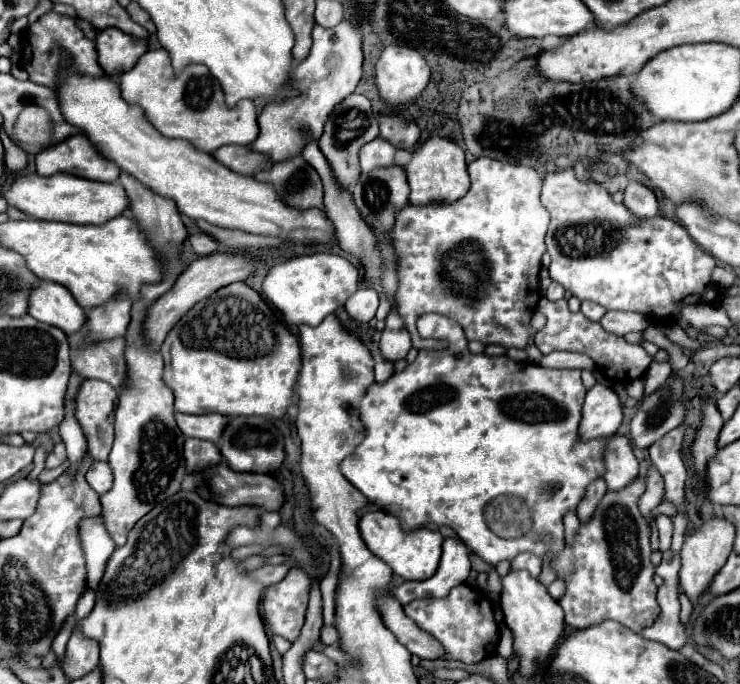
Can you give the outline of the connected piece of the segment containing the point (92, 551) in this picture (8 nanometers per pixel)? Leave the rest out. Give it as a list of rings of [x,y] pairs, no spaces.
[[[102,514],[84,518],[80,524],[80,546],[86,560],[86,586],[98,592],[102,576],[106,572],[106,564],[116,550],[114,540],[106,530]]]

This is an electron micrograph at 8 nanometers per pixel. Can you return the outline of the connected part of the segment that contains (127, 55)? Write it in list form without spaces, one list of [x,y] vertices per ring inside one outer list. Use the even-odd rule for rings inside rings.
[[[106,28],[96,38],[98,64],[106,76],[118,78],[120,74],[134,68],[138,58],[148,50],[146,40],[134,40],[116,28]]]

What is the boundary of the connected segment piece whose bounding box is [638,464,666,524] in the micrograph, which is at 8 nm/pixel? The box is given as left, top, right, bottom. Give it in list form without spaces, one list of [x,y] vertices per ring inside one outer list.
[[[650,464],[648,476],[644,478],[644,482],[646,482],[646,490],[640,496],[638,506],[640,506],[642,516],[648,520],[648,524],[652,524],[652,510],[660,506],[660,502],[664,500],[664,494],[666,494],[664,478],[660,476],[660,472],[658,472],[658,468],[654,464]]]

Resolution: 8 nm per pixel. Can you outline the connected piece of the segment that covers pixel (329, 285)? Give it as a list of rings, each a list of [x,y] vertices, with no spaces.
[[[310,254],[276,264],[264,278],[264,296],[284,314],[286,322],[318,326],[328,314],[344,306],[344,302],[358,290],[360,272],[346,258],[336,254]]]

